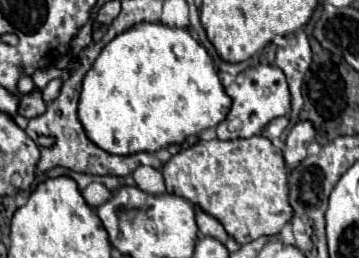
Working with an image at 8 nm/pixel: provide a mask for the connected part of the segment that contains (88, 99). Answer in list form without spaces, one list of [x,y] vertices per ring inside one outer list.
[[[146,21],[138,23],[138,27],[130,27],[128,31],[120,33],[118,37],[114,37],[102,49],[102,53],[98,55],[98,59],[94,61],[94,65],[90,67],[90,71],[84,77],[82,93],[80,93],[80,105],[78,105],[78,115],[80,115],[80,121],[82,121],[84,129],[86,129],[88,139],[92,143],[96,143],[98,147],[102,147],[104,151],[112,153],[112,155],[132,155],[132,153],[138,153],[138,151],[154,153],[154,151],[164,149],[164,147],[168,147],[172,143],[182,143],[190,135],[198,135],[208,127],[216,127],[220,121],[226,119],[228,111],[230,111],[230,97],[224,91],[224,85],[222,85],[220,77],[218,77],[214,61],[212,61],[210,53],[190,35],[190,31],[188,29],[174,29],[174,27],[168,27],[168,25],[162,25],[162,23],[146,23]]]

